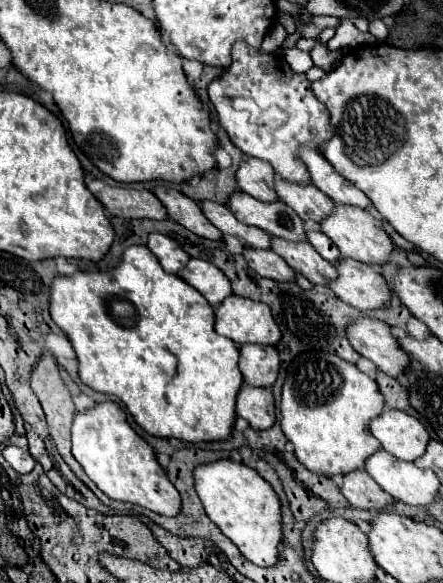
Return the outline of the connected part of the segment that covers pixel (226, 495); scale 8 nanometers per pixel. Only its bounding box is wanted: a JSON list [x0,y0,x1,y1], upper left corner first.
[195,460,281,566]

